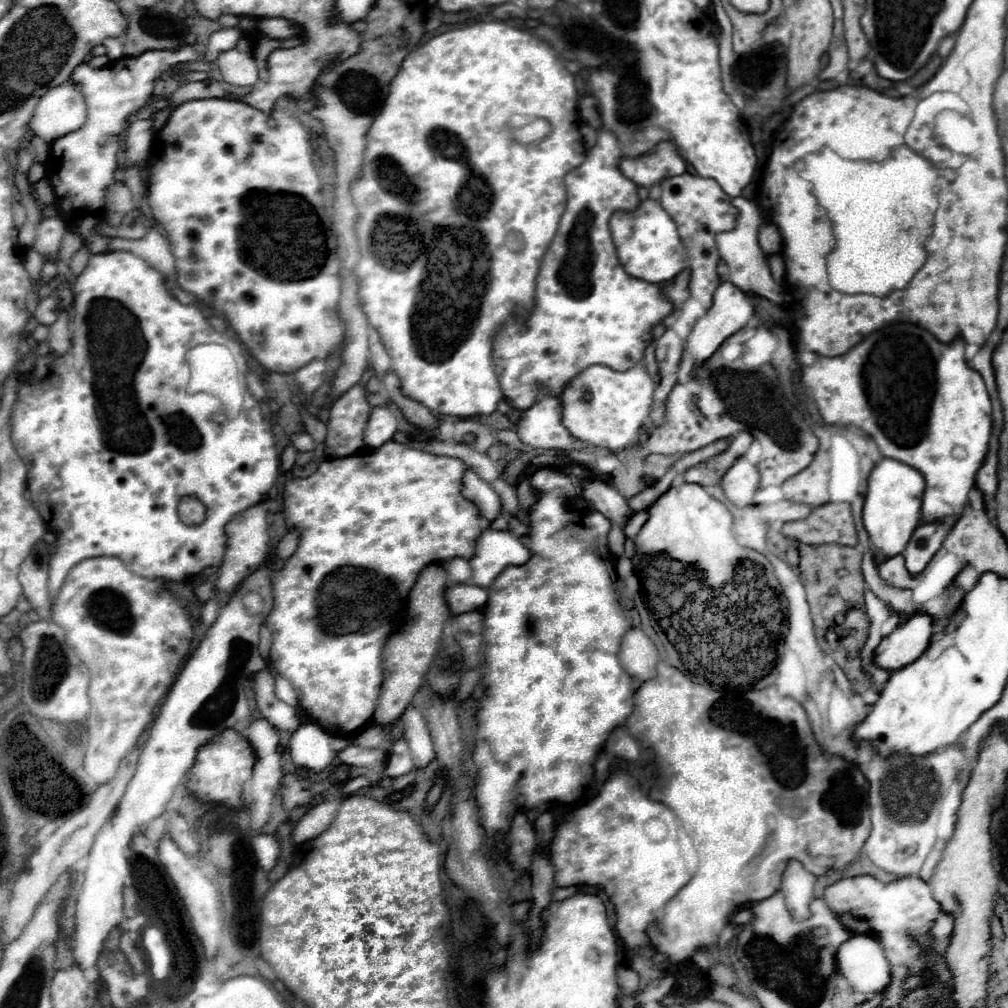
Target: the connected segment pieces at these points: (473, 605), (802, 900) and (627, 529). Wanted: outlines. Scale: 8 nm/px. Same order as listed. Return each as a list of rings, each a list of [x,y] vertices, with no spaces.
[[[455,584],[445,588],[445,600],[453,616],[473,612],[485,608],[487,604],[487,590],[473,586],[473,584]]]
[[[789,860],[783,872],[781,892],[785,896],[785,904],[795,920],[809,918],[809,902],[813,900],[813,886],[817,878],[799,864],[799,860]]]
[[[637,512],[637,514],[633,514],[633,516],[627,520],[627,524],[623,526],[625,536],[627,536],[627,538],[635,538],[635,534],[639,532],[639,528],[643,526],[645,520],[647,520],[647,512]]]

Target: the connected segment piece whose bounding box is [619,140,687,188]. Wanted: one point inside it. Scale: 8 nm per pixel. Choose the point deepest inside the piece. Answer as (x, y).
(647, 170)

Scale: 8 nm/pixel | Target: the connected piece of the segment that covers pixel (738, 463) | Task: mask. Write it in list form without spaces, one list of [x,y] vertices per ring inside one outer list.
[[[739,458],[729,468],[729,472],[723,476],[721,488],[727,500],[733,502],[737,508],[751,506],[751,500],[755,492],[759,490],[759,472],[745,458]]]

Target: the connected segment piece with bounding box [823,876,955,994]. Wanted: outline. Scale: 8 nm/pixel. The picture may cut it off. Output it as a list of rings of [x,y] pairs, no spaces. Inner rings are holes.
[[[873,876],[843,878],[825,890],[823,900],[839,916],[849,932],[875,936],[881,942],[891,968],[911,972],[911,976],[903,984],[905,994],[929,984],[935,978],[931,954],[943,954],[943,948],[947,948],[947,940],[951,940],[951,928],[955,926],[955,920],[951,920],[951,916],[947,916],[947,912],[939,908],[939,902],[931,896],[929,884],[923,878],[899,878],[889,884],[883,884]],[[917,928],[923,928],[927,942],[931,942],[933,946],[923,946],[919,940],[915,940]]]

